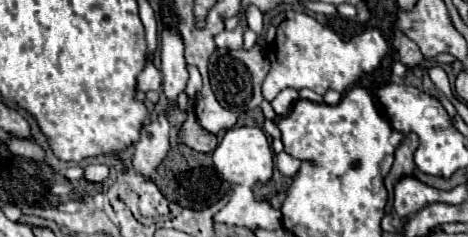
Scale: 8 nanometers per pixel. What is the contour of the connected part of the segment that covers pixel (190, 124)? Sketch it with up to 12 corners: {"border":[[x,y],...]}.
{"border":[[194,113],[184,123],[182,143],[212,153],[216,135],[202,129]]}

